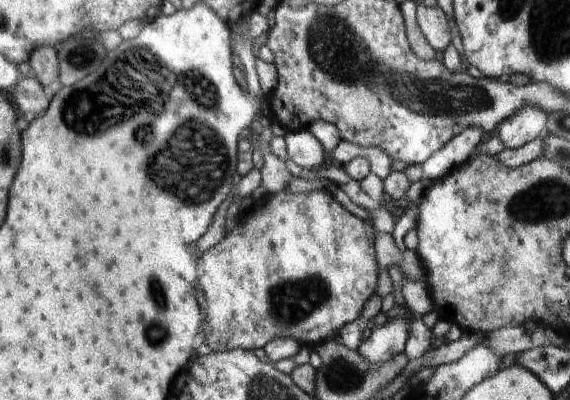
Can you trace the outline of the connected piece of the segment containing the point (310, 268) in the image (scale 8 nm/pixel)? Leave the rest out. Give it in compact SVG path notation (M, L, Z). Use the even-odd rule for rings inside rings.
M287 188L271 195L264 206L246 212L248 216L242 216L226 240L198 258L199 288L208 302L204 338L210 350L240 348L253 352L264 349L274 338L292 338L300 346L316 347L335 338L341 327L362 315L366 301L376 294L381 270L376 258L375 229L370 222L350 214L322 190L294 194Z

